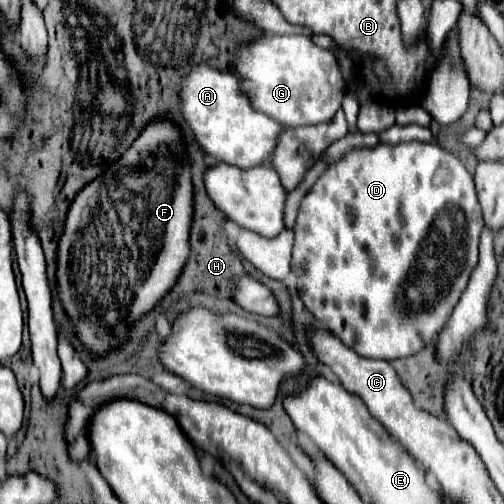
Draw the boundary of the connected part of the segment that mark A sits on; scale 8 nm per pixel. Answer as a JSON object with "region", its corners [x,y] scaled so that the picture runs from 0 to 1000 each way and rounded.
{"region":[[[411,129],[383,133],[359,169],[359,200],[363,236],[383,256],[391,284],[411,308],[427,308],[435,319],[486,335],[522,327],[542,312],[562,248],[502,216],[502,200],[482,181],[478,157],[466,145],[415,137]]]}

